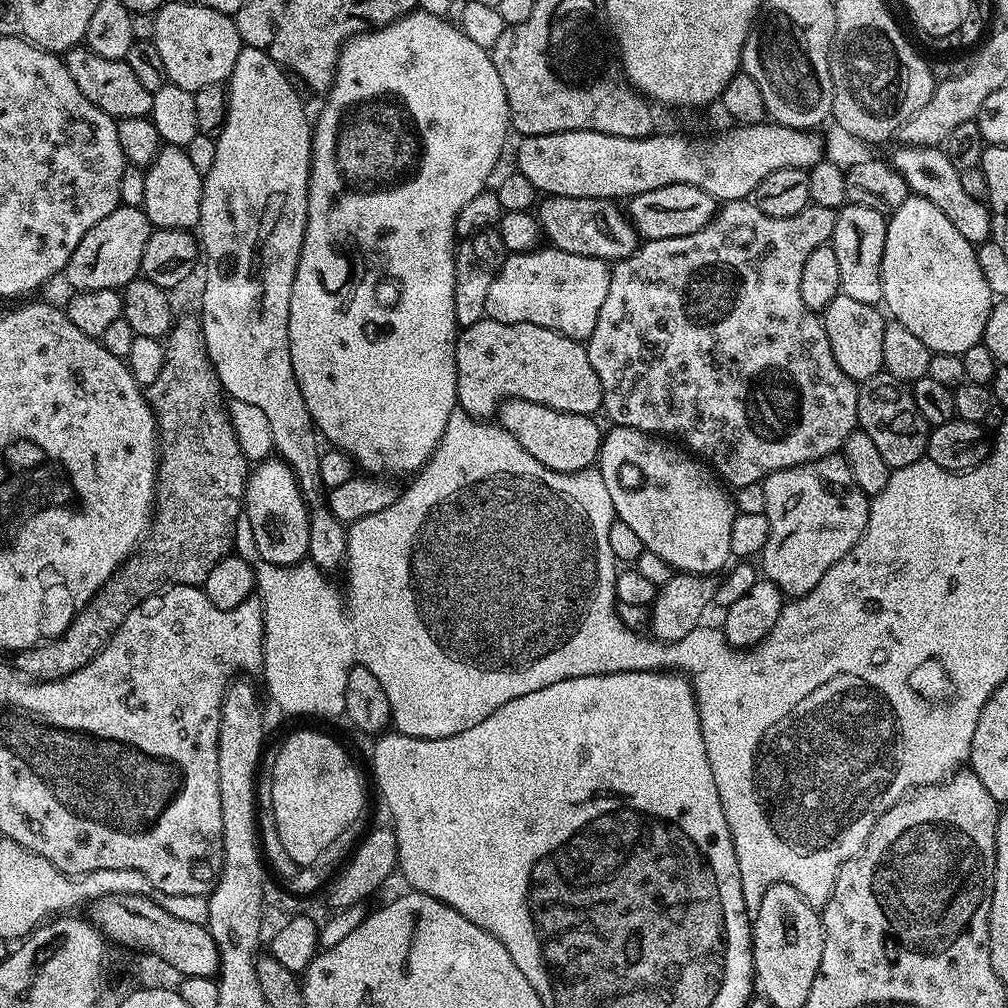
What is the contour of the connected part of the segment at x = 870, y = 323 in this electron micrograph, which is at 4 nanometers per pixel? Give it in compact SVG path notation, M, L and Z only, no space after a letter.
M846 295L835 296L822 313L826 338L830 338L830 350L834 350L834 362L851 380L863 382L872 376L881 375L884 359L882 358L882 334L886 316L875 304L858 302Z

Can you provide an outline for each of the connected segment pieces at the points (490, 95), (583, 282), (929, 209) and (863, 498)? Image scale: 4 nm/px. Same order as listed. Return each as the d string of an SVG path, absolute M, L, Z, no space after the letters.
M413 10L406 16L401 16L385 28L377 28L359 36L353 36L344 49L340 51L340 57L336 63L336 77L332 87L326 93L328 101L320 112L320 117L315 117L314 131L312 133L312 169L308 179L308 217L306 218L306 234L302 242L302 254L298 258L298 270L294 278L294 290L290 290L290 362L294 366L294 378L298 382L298 390L302 390L302 398L306 402L306 410L310 410L310 418L316 426L316 431L325 441L329 440L333 449L339 450L345 456L351 458L358 465L361 473L372 478L392 478L388 476L408 476L419 473L420 469L432 459L436 448L440 444L442 434L452 417L452 411L458 407L456 402L456 337L458 325L454 318L454 270L456 269L456 249L458 237L456 235L456 219L462 214L462 206L470 202L480 192L485 191L488 179L504 152L504 139L510 133L510 121L508 118L508 103L506 102L506 90L502 90L502 78L498 78L498 70L494 66L489 49L478 46L478 42L470 42L466 34L455 23L442 16L426 13L421 10Z
M540 246L530 252L514 252L505 255L502 270L494 278L490 294L486 294L484 315L494 322L544 326L568 336L571 340L587 342L594 330L594 322L598 322L598 310L602 310L602 302L606 302L606 290L610 290L611 273L607 260L566 254L551 246Z
M909 194L906 202L902 202L902 206L887 217L887 221L886 246L882 254L882 304L887 315L894 318L895 323L906 326L906 330L916 335L934 354L941 352L959 356L961 352L970 350L970 346L981 343L986 322L992 313L994 297L978 267L976 248L966 242L962 234L958 234L950 218L946 218L934 202L921 196Z
M833 454L811 460L808 464L799 464L794 468L778 470L764 477L762 481L766 490L766 510L764 516L770 522L770 538L766 538L766 546L762 553L763 575L774 586L778 586L785 597L807 598L810 593L823 584L826 570L834 566L862 538L868 525L868 506L870 498L854 482L854 474L850 474L850 466L846 466L843 455Z

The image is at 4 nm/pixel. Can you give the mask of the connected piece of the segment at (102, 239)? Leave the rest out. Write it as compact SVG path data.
M118 206L106 214L102 222L86 230L86 238L82 238L74 254L70 254L70 262L62 273L63 279L68 279L69 286L76 292L111 288L123 290L131 280L141 275L142 250L146 250L146 242L153 231L143 207Z

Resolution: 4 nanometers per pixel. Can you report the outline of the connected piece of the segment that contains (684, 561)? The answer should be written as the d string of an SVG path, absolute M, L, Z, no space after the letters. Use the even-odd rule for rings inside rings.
M619 426L609 429L602 436L598 471L610 490L615 519L632 527L645 549L658 554L677 573L719 573L732 556L730 530L737 511L713 469L683 447L651 432Z

